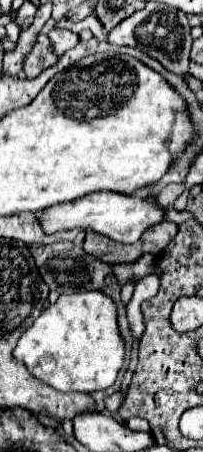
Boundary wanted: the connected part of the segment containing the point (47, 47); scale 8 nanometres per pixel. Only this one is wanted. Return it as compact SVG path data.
M41 33L41 35L37 37L35 47L31 49L31 53L29 53L27 59L25 59L23 71L25 71L27 79L35 79L41 71L45 71L47 67L55 65L57 59L59 59L59 57L51 51L51 39L47 39L47 35Z

